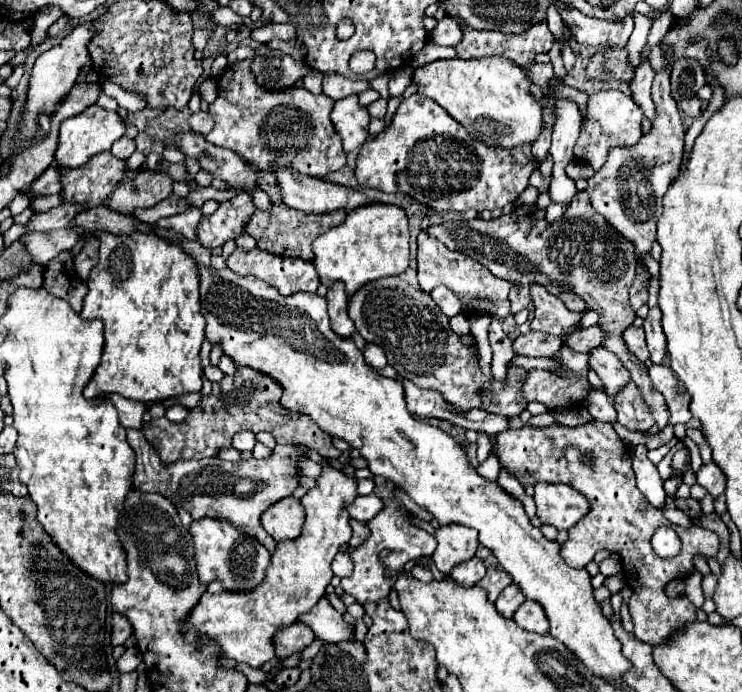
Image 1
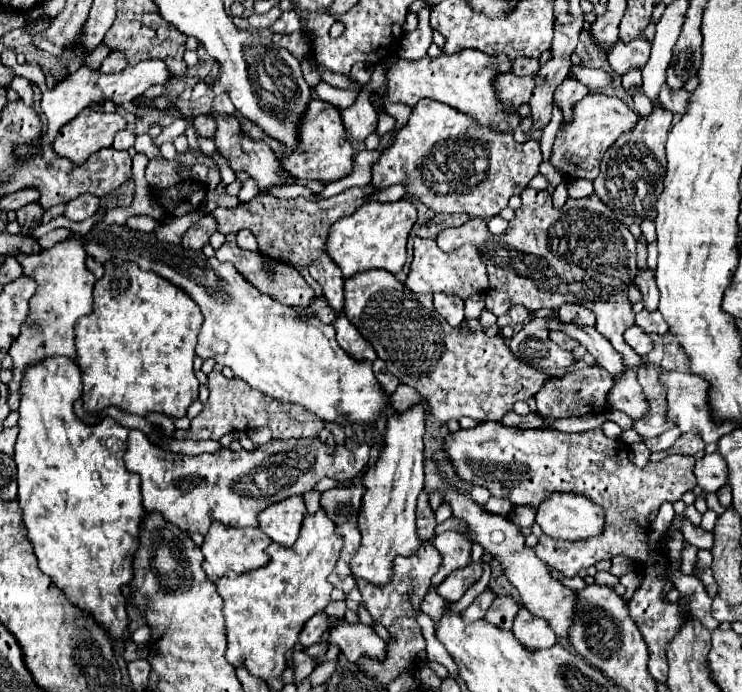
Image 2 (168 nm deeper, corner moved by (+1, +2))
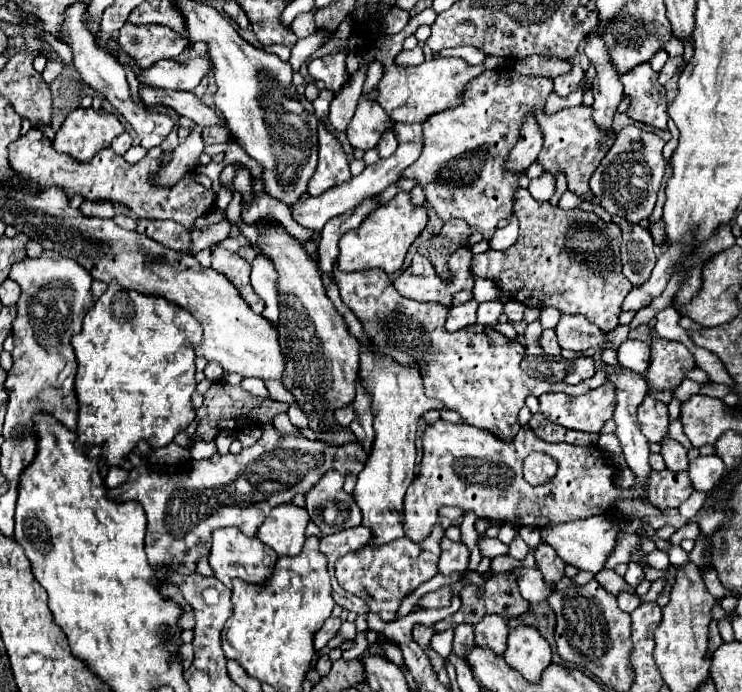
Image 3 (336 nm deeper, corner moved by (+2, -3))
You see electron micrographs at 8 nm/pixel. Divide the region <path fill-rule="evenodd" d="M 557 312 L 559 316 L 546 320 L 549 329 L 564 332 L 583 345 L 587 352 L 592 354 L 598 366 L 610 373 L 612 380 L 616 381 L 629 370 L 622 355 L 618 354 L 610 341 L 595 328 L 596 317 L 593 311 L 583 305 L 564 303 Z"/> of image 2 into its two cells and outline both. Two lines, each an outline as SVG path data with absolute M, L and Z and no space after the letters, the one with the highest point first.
M564 303L557 310L562 323L573 323L574 326L595 327L596 317L593 311L583 305Z
M559 316L548 318L547 325L550 330L558 330L564 332L571 339L578 341L592 354L592 357L603 367L605 371L610 373L612 380L617 380L629 370L628 366L623 362L623 357L615 351L608 339L600 334L595 327L574 326L573 323L564 324L560 321Z

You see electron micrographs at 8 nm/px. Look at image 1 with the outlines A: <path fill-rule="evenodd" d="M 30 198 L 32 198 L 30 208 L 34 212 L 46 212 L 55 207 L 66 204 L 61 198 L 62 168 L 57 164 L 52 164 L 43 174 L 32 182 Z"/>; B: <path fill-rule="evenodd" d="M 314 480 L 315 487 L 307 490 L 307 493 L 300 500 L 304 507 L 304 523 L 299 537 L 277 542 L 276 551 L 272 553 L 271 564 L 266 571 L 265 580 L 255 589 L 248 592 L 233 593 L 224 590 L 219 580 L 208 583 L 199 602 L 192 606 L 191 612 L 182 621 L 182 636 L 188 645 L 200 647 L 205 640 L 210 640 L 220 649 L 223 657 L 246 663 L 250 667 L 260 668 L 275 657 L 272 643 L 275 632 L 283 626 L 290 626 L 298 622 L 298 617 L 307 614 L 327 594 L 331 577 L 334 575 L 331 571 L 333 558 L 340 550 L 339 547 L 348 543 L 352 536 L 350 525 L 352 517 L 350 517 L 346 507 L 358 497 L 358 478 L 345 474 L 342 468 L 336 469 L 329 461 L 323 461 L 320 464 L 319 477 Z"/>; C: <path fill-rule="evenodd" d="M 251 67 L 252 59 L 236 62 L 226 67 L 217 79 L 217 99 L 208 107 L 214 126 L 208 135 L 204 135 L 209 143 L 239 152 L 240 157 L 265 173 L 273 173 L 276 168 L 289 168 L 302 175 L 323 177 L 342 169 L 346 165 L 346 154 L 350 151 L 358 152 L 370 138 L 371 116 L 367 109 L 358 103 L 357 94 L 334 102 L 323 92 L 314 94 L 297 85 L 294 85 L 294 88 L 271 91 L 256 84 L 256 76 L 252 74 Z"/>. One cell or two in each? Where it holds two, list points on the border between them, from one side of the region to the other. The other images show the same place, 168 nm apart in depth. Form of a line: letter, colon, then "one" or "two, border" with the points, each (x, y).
A: two, border (59, 194), (37, 195), (32, 198)
B: one
C: two, border (334, 102), (329, 117), (338, 135), (341, 147), (346, 153)

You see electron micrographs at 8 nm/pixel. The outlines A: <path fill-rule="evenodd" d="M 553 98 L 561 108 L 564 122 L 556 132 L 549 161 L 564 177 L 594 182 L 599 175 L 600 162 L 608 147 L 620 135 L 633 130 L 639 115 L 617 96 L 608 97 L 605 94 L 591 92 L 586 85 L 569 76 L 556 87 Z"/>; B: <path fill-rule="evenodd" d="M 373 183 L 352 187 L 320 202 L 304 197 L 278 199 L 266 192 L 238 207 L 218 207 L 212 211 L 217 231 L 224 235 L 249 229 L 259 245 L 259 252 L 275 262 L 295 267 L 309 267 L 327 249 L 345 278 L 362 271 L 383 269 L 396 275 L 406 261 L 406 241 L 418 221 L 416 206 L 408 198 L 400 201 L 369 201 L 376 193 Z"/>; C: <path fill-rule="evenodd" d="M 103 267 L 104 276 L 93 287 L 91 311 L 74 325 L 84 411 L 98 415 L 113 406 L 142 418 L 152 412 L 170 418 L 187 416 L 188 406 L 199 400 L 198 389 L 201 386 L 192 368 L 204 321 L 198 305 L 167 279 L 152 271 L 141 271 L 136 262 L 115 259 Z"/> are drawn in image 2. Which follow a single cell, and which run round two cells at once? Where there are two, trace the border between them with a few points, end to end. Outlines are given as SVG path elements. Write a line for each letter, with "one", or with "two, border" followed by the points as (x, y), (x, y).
A: two, border (590, 92), (571, 108), (570, 116), (564, 121)
B: two, border (369, 201), (359, 206), (351, 214), (340, 218), (329, 229), (325, 247)
C: one

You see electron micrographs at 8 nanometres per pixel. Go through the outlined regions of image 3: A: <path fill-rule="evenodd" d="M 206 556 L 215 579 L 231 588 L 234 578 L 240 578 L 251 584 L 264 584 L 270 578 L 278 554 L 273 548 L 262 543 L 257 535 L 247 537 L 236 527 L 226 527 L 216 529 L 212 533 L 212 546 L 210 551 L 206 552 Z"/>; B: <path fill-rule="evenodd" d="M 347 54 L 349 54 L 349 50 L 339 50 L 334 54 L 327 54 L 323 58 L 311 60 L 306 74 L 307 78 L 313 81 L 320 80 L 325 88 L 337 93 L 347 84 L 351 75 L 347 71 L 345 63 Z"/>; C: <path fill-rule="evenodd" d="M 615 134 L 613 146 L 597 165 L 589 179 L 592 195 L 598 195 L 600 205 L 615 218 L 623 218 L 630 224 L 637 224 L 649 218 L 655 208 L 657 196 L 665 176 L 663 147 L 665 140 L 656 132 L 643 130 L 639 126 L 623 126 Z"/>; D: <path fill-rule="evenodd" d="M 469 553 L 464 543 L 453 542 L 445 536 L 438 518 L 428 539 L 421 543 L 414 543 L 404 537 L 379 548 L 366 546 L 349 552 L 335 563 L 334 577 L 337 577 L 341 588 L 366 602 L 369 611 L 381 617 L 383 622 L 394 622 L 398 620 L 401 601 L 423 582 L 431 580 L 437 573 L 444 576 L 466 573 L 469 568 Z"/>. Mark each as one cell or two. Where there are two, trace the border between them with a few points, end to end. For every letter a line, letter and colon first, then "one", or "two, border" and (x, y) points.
A: one
B: one
C: one
D: two, border (444, 534), (439, 540), (440, 553), (437, 562), (439, 572)

